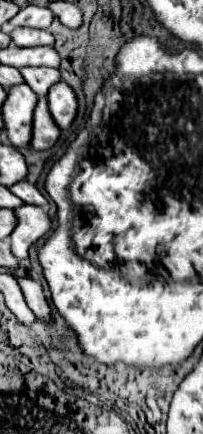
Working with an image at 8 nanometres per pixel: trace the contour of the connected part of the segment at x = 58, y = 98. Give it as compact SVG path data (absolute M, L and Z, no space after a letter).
M59 81L57 85L53 85L53 89L49 89L47 99L49 99L49 111L55 123L61 129L71 127L77 115L77 95L73 93L73 89L65 81Z

